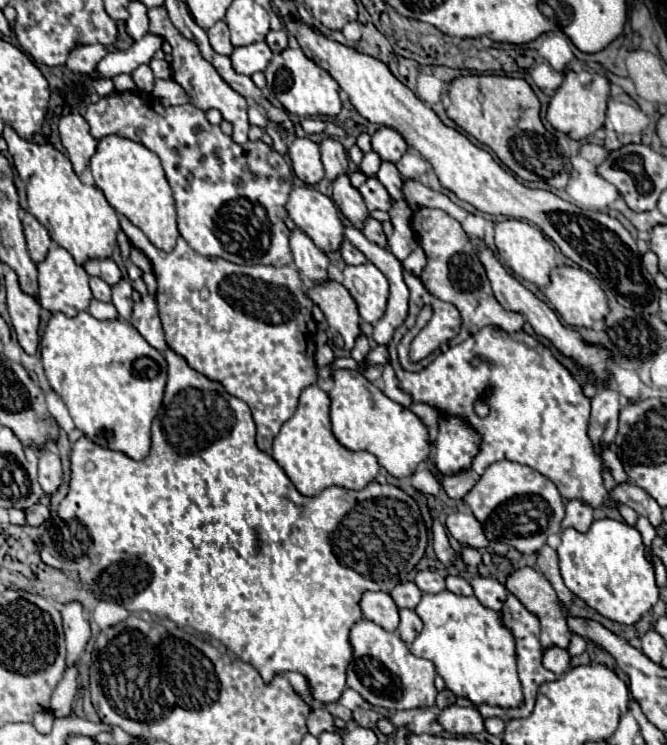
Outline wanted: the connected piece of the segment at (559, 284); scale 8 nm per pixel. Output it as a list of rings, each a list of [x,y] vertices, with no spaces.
[[[554,267],[550,271],[550,285],[542,293],[570,327],[592,327],[594,321],[600,321],[608,313],[608,299],[598,279],[580,267]]]

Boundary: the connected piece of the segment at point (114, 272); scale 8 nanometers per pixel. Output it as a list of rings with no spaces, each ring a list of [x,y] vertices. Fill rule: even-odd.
[[[94,259],[94,261],[88,261],[84,265],[84,269],[86,269],[88,275],[104,279],[110,287],[118,285],[122,281],[122,271],[118,269],[118,265],[112,259]]]

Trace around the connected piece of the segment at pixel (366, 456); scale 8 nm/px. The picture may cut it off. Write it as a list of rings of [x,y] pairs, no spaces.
[[[310,385],[300,395],[300,405],[296,413],[282,425],[280,433],[274,439],[272,457],[290,477],[294,487],[306,495],[314,497],[320,495],[326,487],[338,485],[344,489],[360,491],[370,481],[376,479],[380,465],[372,453],[366,451],[350,451],[342,447],[330,429],[330,397],[318,385]]]

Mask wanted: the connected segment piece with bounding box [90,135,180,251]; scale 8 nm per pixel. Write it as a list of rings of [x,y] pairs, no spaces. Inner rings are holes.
[[[110,135],[98,141],[98,151],[90,161],[90,169],[94,185],[104,193],[106,201],[118,215],[124,215],[132,225],[136,225],[154,247],[162,251],[174,249],[180,235],[176,227],[174,197],[156,153],[150,153],[144,145],[126,141],[124,137]]]

